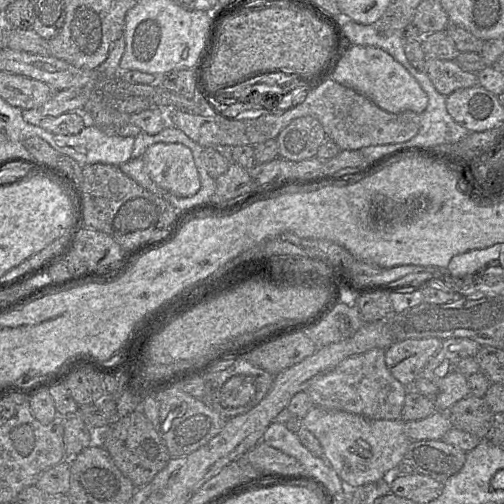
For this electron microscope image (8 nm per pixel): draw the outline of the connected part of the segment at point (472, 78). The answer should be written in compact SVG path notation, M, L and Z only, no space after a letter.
M427 58L426 74L436 90L448 96L458 89L478 85L477 73L463 70L455 61Z

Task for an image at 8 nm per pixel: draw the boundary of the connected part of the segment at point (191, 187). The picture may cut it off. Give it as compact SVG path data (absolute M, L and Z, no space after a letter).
M156 143L142 156L149 177L162 189L179 197L195 195L201 187L192 151L180 143Z

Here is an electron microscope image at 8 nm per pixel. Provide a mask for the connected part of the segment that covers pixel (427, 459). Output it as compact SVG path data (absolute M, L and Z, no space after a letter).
M442 439L411 440L405 459L409 460L416 473L444 483L463 467L466 453Z

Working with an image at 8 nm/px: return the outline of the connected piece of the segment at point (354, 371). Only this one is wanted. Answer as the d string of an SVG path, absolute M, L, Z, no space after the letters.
M372 348L347 357L331 371L318 374L308 381L305 392L315 406L322 408L352 412L372 419L401 418L407 387L387 367L385 350Z

